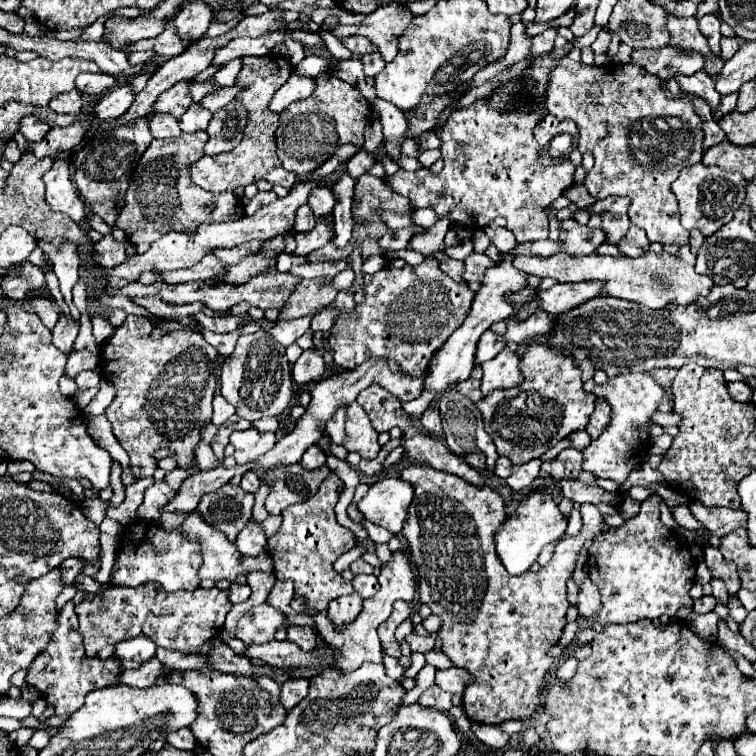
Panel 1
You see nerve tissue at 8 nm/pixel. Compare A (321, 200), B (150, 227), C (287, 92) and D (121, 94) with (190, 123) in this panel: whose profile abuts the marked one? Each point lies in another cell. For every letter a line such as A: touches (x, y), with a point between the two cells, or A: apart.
A: apart
B: touches (194, 131)
C: apart
D: apart

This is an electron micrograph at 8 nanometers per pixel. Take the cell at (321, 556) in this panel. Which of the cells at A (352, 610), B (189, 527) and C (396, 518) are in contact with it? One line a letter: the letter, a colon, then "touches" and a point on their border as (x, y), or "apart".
A: touches (337, 597)
B: touches (272, 560)
C: apart

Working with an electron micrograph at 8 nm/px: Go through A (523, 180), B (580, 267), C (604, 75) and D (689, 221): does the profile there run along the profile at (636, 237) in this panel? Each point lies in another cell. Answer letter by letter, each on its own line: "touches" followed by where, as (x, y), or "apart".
A: apart
B: touches (637, 256)
C: touches (644, 231)
D: apart

